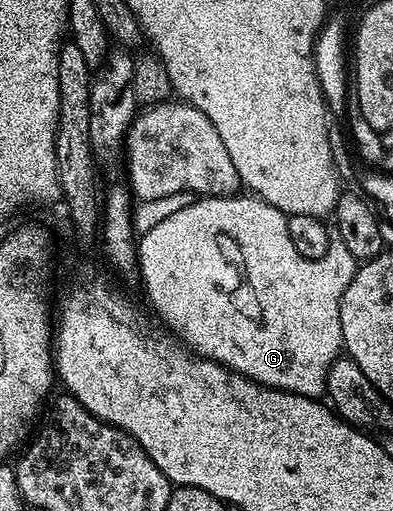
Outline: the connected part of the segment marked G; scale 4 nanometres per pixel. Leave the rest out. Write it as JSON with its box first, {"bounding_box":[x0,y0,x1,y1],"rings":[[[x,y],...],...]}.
{"bounding_box":[138,194,357,398],"rings":[[[243,194],[239,196],[205,196],[195,198],[192,204],[179,208],[176,212],[168,214],[164,220],[159,220],[147,233],[138,237],[139,245],[139,268],[141,276],[143,272],[143,284],[147,287],[147,296],[155,307],[155,312],[168,324],[170,331],[188,348],[194,350],[198,355],[205,356],[209,360],[216,360],[223,364],[231,372],[241,374],[245,378],[257,381],[267,388],[279,388],[282,392],[295,392],[299,396],[310,396],[319,398],[327,390],[327,372],[332,362],[344,351],[343,334],[341,332],[341,298],[353,282],[357,262],[349,250],[345,250],[339,239],[332,239],[329,250],[316,260],[301,258],[297,254],[297,246],[293,246],[293,238],[289,238],[287,229],[287,216],[273,205],[267,204],[254,194]]]}

